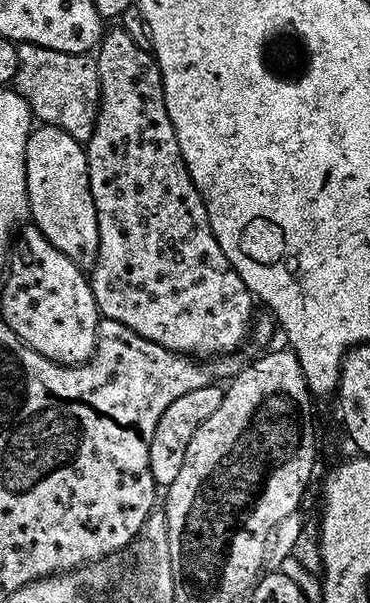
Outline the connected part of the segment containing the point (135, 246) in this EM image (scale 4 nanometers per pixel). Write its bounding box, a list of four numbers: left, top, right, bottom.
[85,29,255,361]

